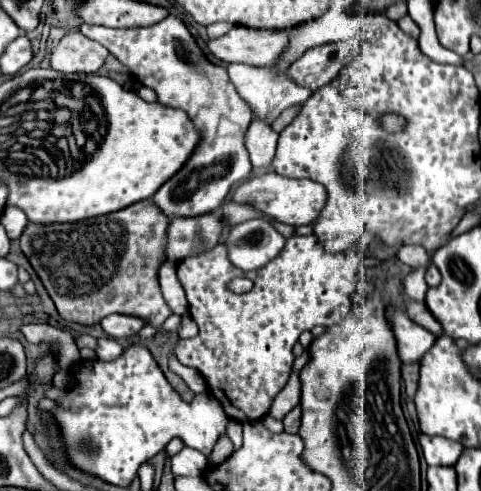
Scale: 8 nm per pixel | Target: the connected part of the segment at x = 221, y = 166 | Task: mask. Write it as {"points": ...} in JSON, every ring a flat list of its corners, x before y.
{"points":[[165,17,161,23,139,29,109,29,85,23,81,25,81,33,107,47,139,83,157,93,159,103,183,109,195,127,203,131,195,155,153,195,153,203,167,217,199,217,219,211,229,189,251,173,251,161,245,149,245,131,251,123,251,111,235,91,235,85,227,79,225,67,211,63,201,53,185,23,177,17]]}

